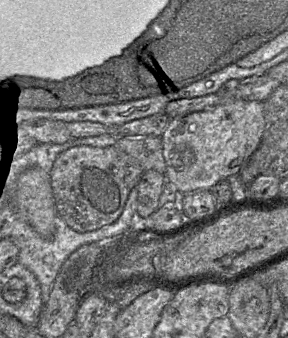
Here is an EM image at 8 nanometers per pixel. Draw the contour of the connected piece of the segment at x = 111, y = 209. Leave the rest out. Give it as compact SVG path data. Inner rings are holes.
M115 145L105 148L75 146L61 152L49 172L57 216L72 230L85 233L114 223L143 169L136 159Z

